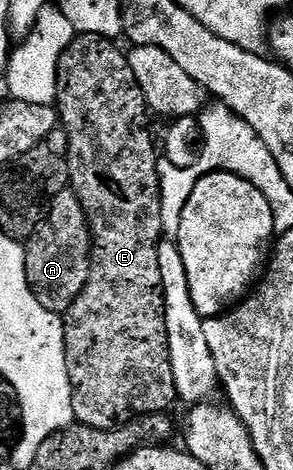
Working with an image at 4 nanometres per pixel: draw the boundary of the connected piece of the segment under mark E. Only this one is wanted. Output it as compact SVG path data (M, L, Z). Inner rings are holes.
M81 34L73 38L72 43L62 52L58 60L56 73L56 101L58 118L63 130L68 133L69 150L66 157L68 163L68 180L70 188L78 196L88 221L88 230L92 234L92 263L86 280L86 288L74 300L64 319L64 351L66 352L66 368L72 385L72 407L76 422L81 426L98 428L99 430L112 430L115 426L126 424L131 418L143 414L163 414L169 409L171 402L177 401L176 385L170 364L170 348L168 347L168 333L164 319L164 290L161 288L162 272L158 268L158 252L164 230L164 206L160 203L160 170L156 167L158 150L152 147L152 134L148 131L148 118L150 111L144 102L142 92L138 88L138 80L130 72L128 58L125 51L116 47L117 43L110 38L100 35Z

